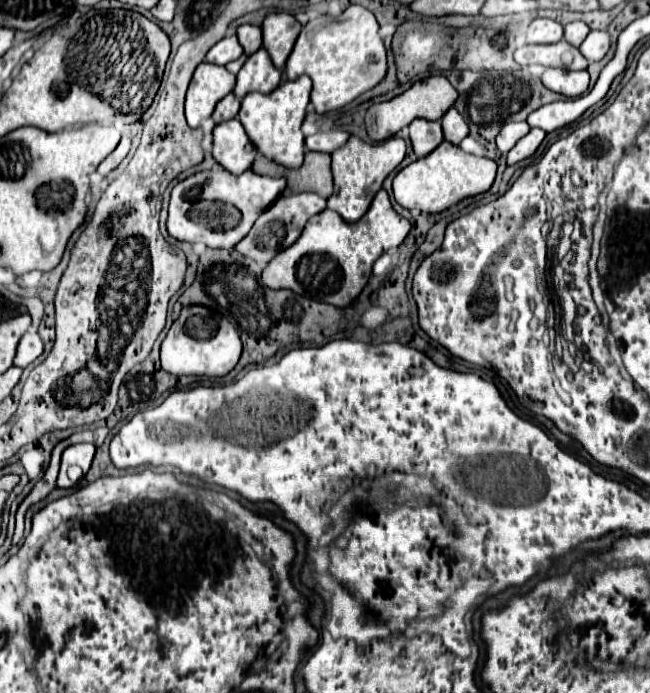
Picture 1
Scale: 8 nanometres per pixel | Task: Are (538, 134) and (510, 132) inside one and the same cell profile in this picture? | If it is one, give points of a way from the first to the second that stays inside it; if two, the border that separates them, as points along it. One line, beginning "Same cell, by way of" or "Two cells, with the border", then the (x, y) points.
Two cells, with the border (504, 157), (524, 135), (530, 132), (531, 128)

